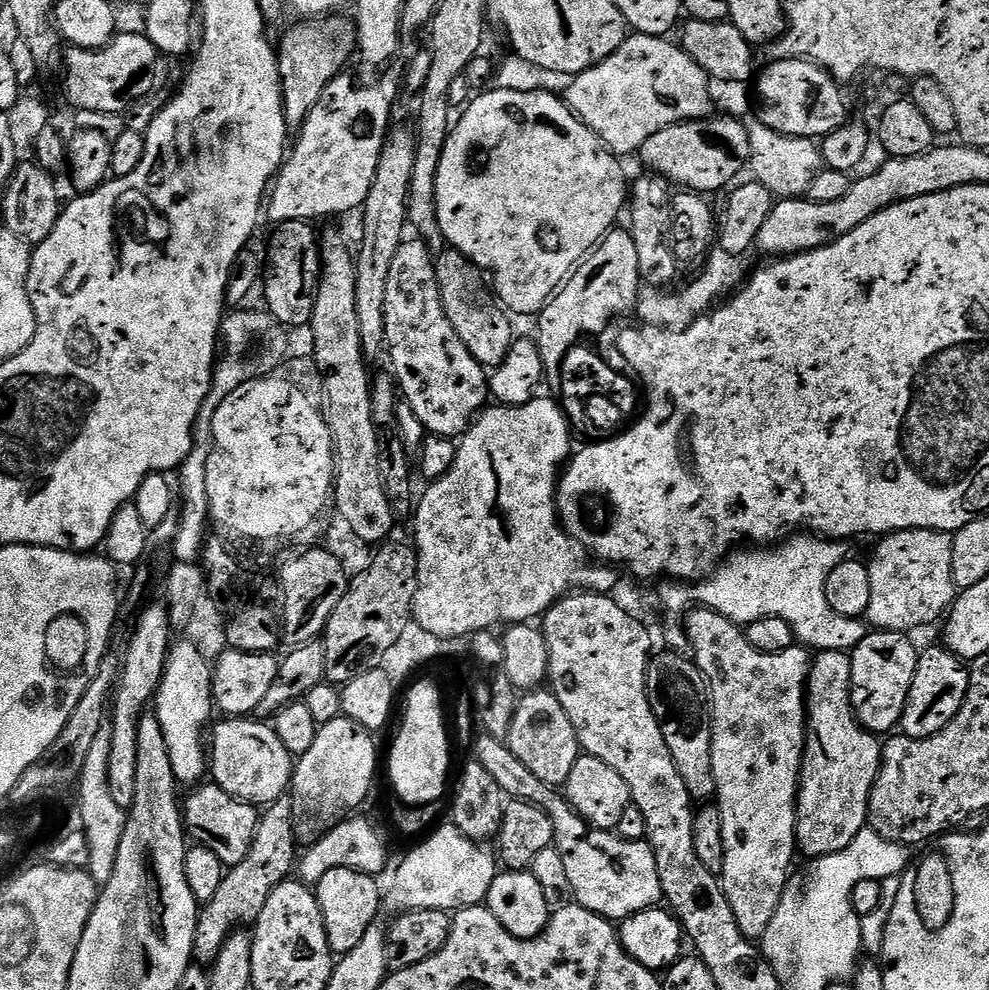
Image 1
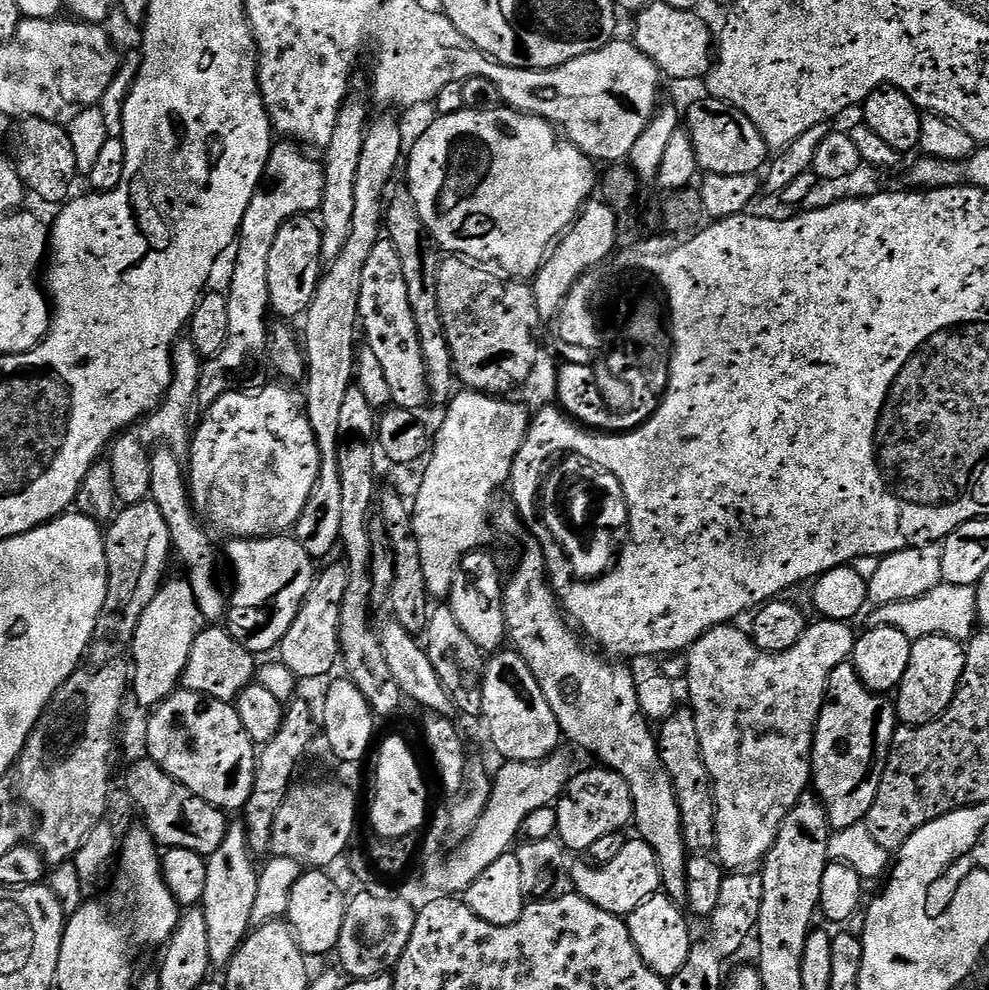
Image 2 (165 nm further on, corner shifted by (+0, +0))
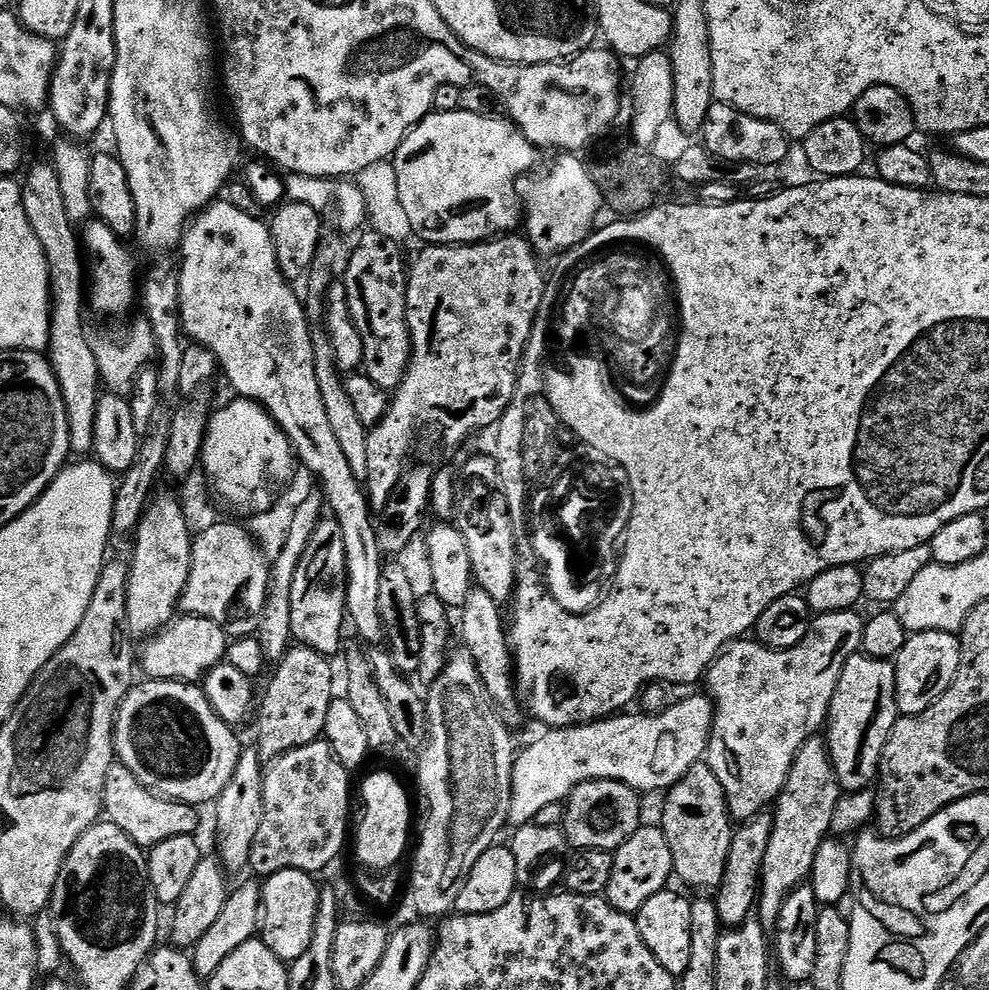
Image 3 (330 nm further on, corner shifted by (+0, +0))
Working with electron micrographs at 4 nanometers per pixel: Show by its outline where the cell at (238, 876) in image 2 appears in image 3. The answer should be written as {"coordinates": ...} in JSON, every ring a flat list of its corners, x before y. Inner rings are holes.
{"coordinates":[[248,746,243,749,238,758,238,766,234,766,234,776,230,782,226,782,226,790,222,790,220,797,214,801,216,808,216,848,218,859,229,873,245,871,248,868,250,858,250,846,254,846,254,837,258,834,258,829,262,823,262,790,264,789,264,769,260,755,255,747]]}

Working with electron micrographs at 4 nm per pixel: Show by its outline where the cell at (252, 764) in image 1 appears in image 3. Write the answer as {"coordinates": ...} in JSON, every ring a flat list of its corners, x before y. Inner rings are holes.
{"coordinates":[[149,680,137,683,126,694,116,712,116,732,112,741,116,744,115,759,149,788,167,800,181,800,183,804,211,805,226,790,226,782,234,776,234,766,242,751,242,743,235,736,233,725,222,722,210,706,203,687,199,683,183,684,181,680]]}

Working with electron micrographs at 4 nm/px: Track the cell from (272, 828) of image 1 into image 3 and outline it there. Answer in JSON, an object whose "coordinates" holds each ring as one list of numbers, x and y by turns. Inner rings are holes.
{"coordinates":[[293,646,275,665,276,673,273,674,268,689,265,692,263,689,258,700,258,711,254,716,254,747,261,761,271,762,290,750,298,750,298,746,306,746,323,737,326,710,330,710,334,699,332,668,328,664,331,664,329,657,318,654,318,650]]}

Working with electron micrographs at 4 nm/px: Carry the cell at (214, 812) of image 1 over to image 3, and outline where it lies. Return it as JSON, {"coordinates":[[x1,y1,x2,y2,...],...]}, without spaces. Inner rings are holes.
{"coordinates":[[113,762,106,773,106,790,104,791,103,815,107,823,118,826,122,834,126,834,142,849,158,846,158,842,166,842,166,838,182,838,196,836,196,827,200,824,200,816,191,804,183,804,181,800,167,800,149,788,144,788,130,770,119,762]]}

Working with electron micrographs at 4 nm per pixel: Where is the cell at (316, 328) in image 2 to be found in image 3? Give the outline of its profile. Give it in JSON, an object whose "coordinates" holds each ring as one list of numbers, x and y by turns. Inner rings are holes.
{"coordinates":[[316,494,308,498,306,502,302,502,294,513,289,534,286,536,286,544,275,557,274,579,270,584,268,604,264,607,264,617,259,630,255,634,264,651,265,661,278,662,288,653,288,649,293,647,294,641,292,639,292,627,290,626,290,590,294,586,294,574,298,570,302,554,306,554,308,549,310,534,314,534,314,530,320,524,322,519,320,511,325,511,325,508,325,501]]}

